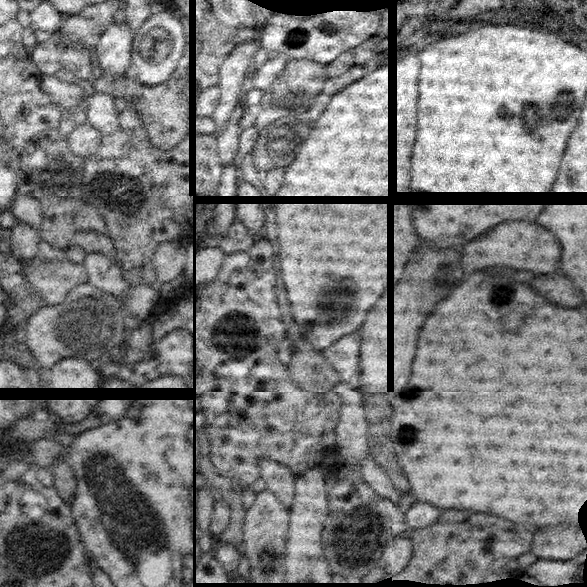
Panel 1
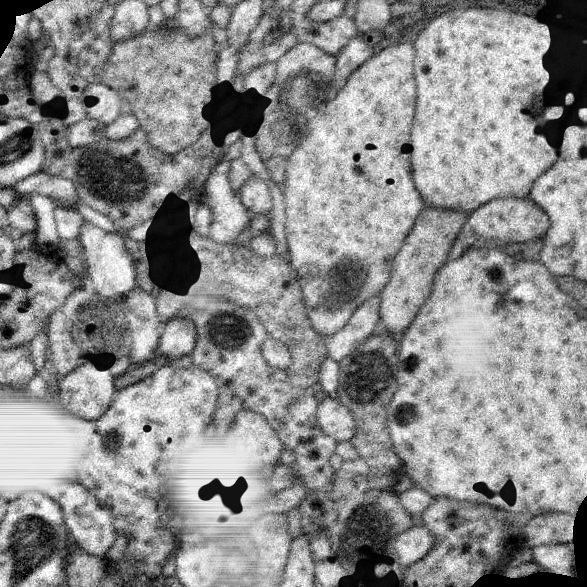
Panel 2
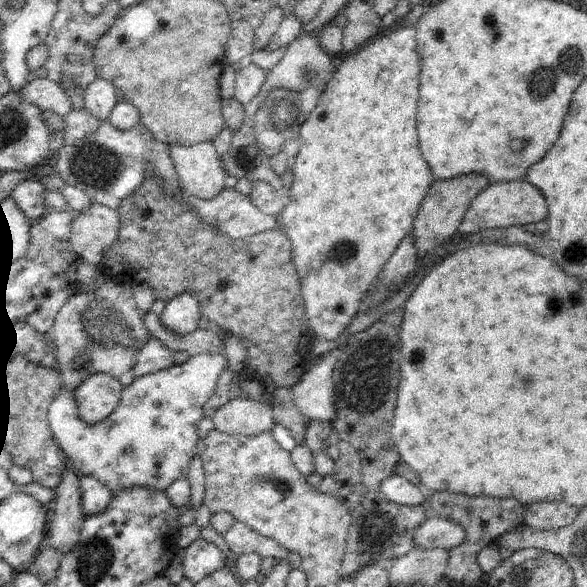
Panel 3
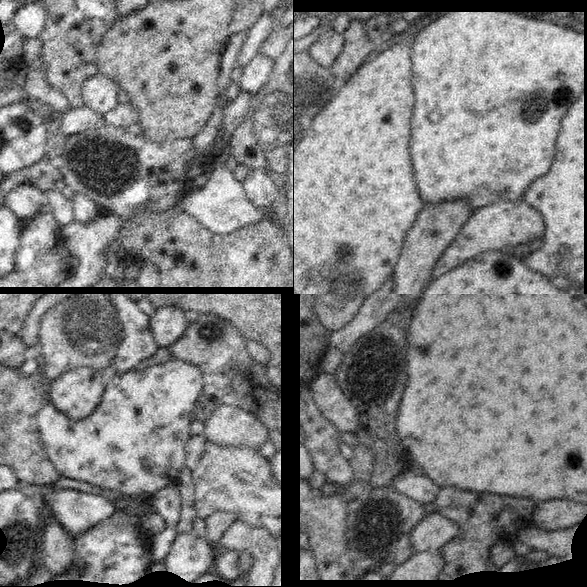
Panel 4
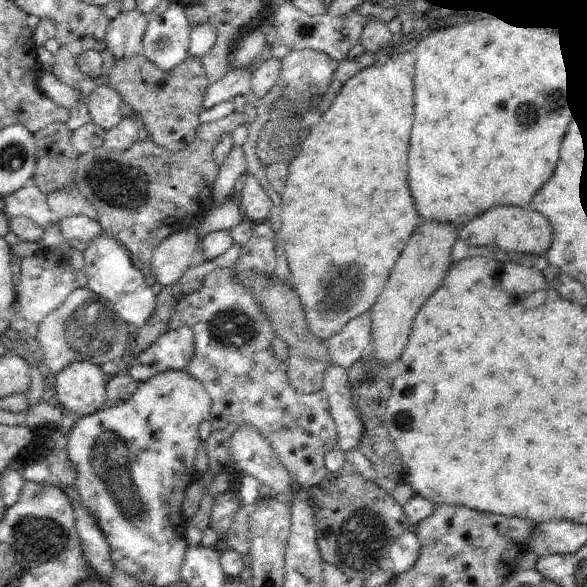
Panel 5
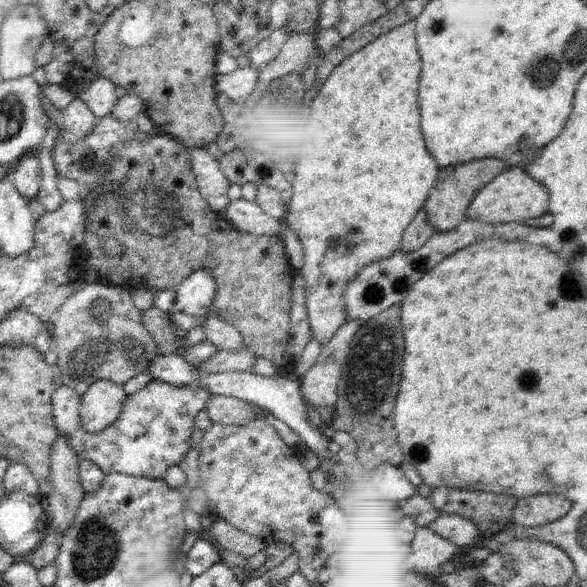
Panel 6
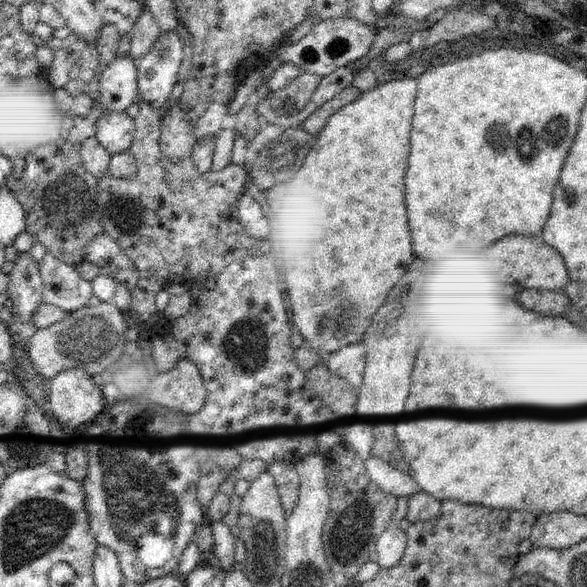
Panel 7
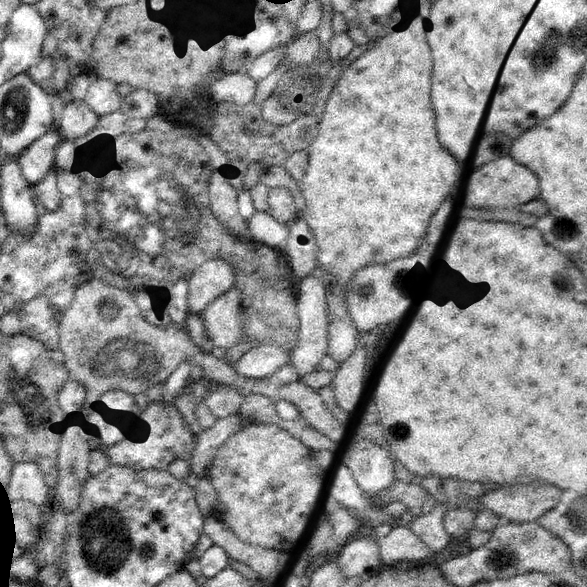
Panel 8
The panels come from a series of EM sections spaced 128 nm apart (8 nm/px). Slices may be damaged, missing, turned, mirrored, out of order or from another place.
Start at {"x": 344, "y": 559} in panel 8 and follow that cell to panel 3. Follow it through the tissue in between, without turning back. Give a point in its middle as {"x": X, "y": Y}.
{"x": 372, "y": 579}

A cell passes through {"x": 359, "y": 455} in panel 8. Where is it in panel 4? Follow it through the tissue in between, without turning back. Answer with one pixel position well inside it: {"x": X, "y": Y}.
{"x": 420, "y": 488}

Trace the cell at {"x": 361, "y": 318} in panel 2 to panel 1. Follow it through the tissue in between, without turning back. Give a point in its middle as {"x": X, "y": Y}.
{"x": 345, "y": 354}

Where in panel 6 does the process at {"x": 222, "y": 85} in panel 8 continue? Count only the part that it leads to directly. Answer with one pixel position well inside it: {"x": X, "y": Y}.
{"x": 240, "y": 85}

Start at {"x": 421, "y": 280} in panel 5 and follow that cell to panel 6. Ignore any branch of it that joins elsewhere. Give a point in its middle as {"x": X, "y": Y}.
{"x": 447, "y": 206}

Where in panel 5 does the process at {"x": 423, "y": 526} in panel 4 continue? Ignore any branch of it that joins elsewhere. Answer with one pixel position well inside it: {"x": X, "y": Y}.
{"x": 403, "y": 553}

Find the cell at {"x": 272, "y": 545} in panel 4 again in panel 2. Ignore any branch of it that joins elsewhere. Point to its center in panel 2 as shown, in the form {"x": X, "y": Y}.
{"x": 271, "y": 533}

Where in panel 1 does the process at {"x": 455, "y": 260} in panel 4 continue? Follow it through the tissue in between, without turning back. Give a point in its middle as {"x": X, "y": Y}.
{"x": 524, "y": 245}

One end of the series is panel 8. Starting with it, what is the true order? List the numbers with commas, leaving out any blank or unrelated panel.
8, 6, 3, 4, 2, 5, 1, 7

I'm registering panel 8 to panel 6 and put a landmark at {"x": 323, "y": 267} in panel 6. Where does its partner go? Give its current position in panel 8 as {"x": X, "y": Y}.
{"x": 336, "y": 273}

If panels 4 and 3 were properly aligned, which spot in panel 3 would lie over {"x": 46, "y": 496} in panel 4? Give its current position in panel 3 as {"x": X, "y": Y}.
{"x": 59, "y": 497}

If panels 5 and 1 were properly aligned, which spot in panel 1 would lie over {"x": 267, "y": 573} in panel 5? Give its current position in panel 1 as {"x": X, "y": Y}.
{"x": 267, "y": 568}

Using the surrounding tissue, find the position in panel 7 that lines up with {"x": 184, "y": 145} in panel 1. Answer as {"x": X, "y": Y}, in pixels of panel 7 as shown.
{"x": 191, "y": 156}

